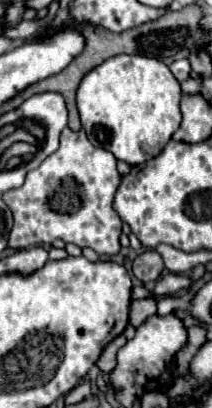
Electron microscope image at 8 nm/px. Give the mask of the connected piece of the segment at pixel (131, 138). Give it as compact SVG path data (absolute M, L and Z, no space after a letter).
M115 55L107 59L91 73L87 73L77 89L77 107L89 141L95 147L111 151L117 159L129 165L145 163L163 151L163 147L169 143L171 135L177 131L181 123L179 101L181 101L181 85L173 77L171 69L165 63L143 55Z

